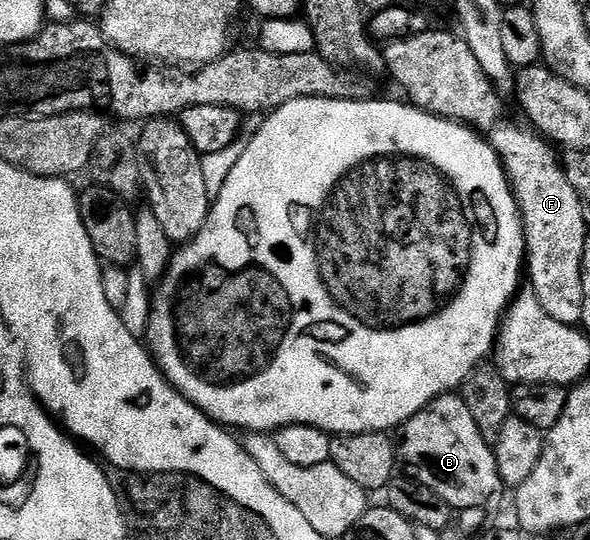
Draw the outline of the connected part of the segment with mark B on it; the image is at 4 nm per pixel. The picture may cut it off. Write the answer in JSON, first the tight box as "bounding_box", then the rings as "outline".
{"bounding_box":[400,395,504,510],"outline":[[[461,395],[435,397],[414,418],[401,426],[400,461],[415,473],[417,484],[430,488],[452,510],[481,509],[504,489],[494,465],[494,450],[480,435],[472,411]]]}

